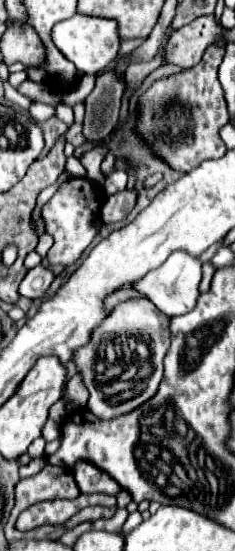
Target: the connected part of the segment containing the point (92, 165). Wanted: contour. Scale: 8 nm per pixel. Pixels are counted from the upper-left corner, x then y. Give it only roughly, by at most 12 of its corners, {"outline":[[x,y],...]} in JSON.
{"outline":[[94,147],[80,157],[88,179],[104,183],[100,163],[106,155],[104,147]]}

